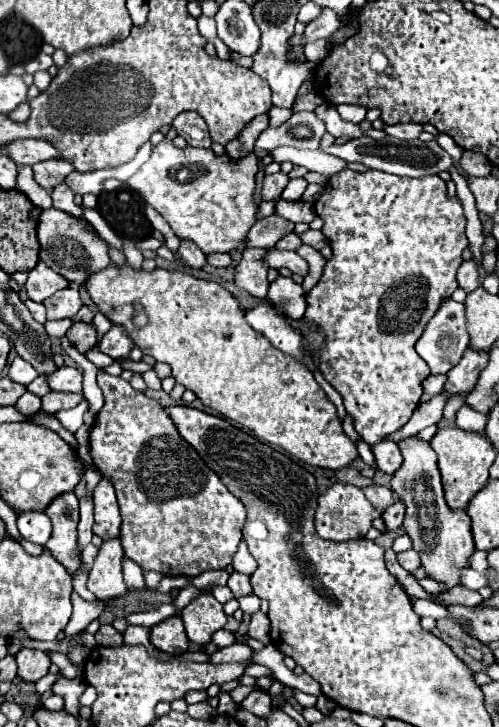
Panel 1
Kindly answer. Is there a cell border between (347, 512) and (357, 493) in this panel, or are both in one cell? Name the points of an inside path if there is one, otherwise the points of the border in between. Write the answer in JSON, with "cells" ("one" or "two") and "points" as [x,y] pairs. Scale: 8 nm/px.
{"cells":"one","points":[[356,503]]}

